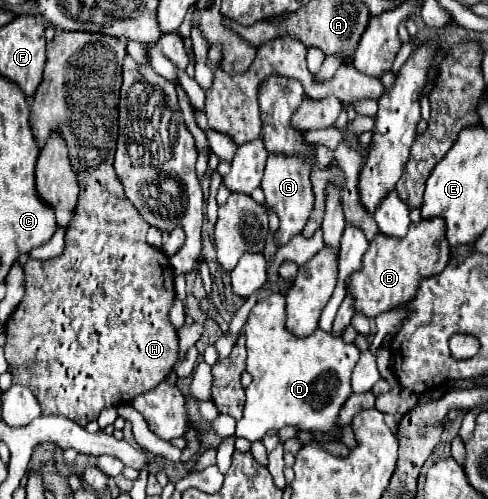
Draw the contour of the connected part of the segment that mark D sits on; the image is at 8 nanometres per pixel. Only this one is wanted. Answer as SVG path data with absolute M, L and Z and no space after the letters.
M281 292L257 300L251 308L249 318L243 326L245 346L247 346L247 372L253 376L253 382L247 388L247 400L243 408L243 418L237 422L237 438L249 442L261 440L269 430L281 430L283 426L299 426L301 430L321 430L321 432L339 432L335 424L337 414L345 400L351 396L351 372L359 360L359 350L355 344L345 344L341 338L315 330L307 338L295 338L285 328L285 298Z

